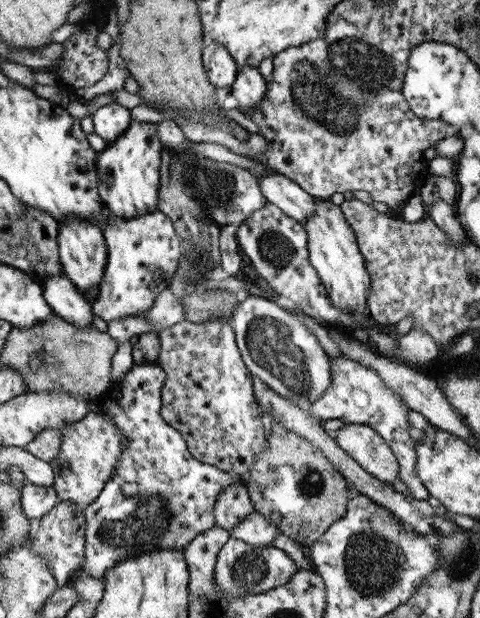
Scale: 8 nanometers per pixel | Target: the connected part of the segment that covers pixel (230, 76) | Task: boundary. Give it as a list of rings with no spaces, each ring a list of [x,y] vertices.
[[[209,43],[204,45],[204,66],[215,87],[231,90],[238,75],[237,63],[231,58],[227,48]]]

